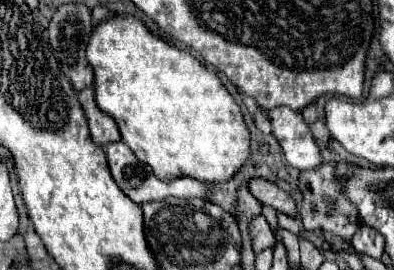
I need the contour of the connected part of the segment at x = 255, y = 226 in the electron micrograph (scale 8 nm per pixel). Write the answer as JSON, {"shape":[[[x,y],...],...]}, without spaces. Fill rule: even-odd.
{"shape":[[[257,216],[251,222],[251,240],[253,240],[253,252],[255,254],[259,254],[261,250],[275,244],[273,232],[271,232],[271,228],[269,228],[269,224],[267,224],[267,220],[263,216]]]}

